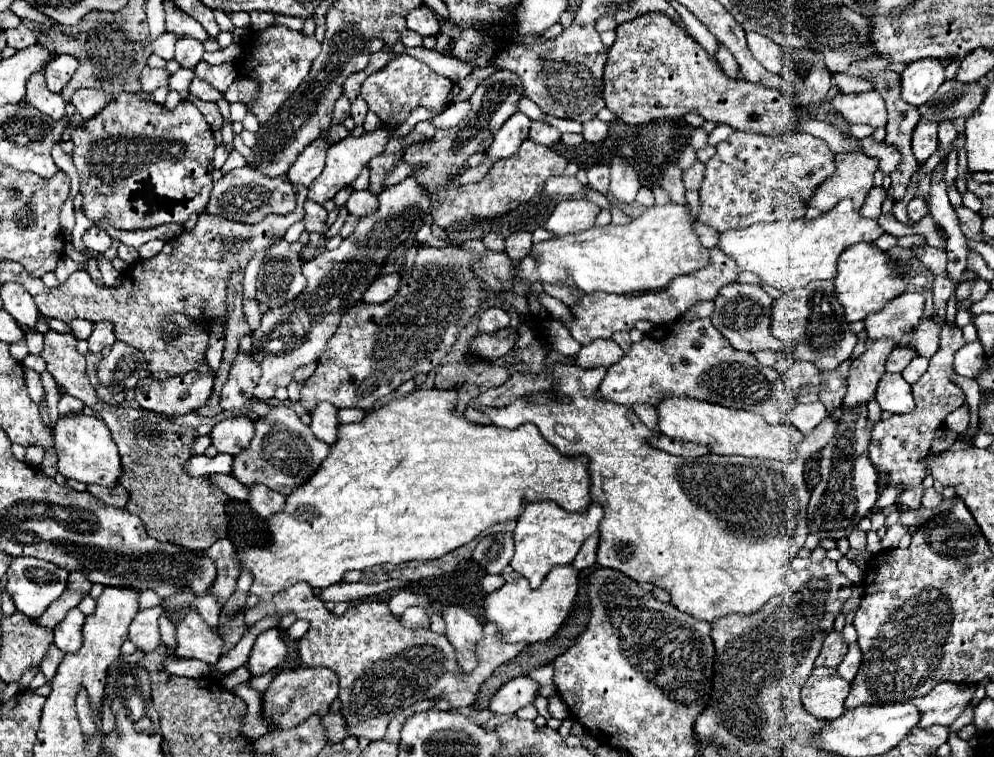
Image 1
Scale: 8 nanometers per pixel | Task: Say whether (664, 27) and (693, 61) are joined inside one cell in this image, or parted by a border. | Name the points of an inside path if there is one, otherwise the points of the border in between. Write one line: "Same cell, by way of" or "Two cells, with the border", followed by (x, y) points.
Same cell, by way of (674, 49)

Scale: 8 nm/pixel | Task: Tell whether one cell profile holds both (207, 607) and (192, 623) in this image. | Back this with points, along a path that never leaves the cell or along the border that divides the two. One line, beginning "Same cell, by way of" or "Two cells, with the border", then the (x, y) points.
Two cells, with the border (187, 610), (199, 613), (203, 617), (203, 620), (209, 626), (212, 626), (214, 629), (217, 629)

